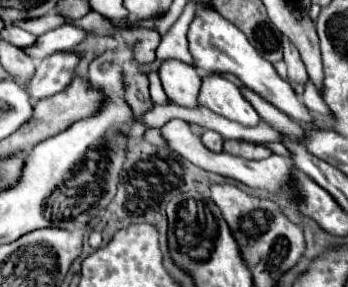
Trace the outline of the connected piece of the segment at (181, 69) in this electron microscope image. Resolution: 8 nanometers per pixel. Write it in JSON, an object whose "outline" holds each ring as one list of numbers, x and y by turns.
{"outline":[[166,59,160,65,162,87,172,103,184,107,196,107,198,91,200,91,200,75,188,63,180,63,178,59]]}

